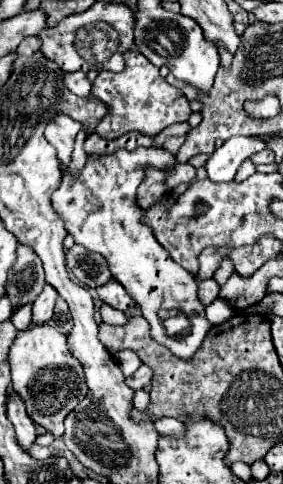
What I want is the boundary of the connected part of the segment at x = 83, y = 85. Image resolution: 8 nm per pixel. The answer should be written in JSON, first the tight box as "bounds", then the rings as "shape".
{"bounds":[64,71,92,98],"shape":[[[82,71],[66,73],[64,85],[66,85],[66,89],[70,89],[72,93],[76,93],[79,97],[88,98],[92,96],[92,83],[86,79],[86,73],[82,73]]]}

